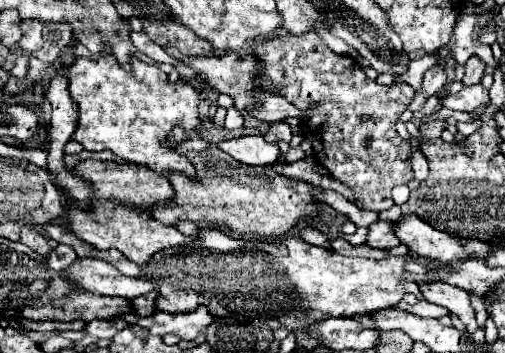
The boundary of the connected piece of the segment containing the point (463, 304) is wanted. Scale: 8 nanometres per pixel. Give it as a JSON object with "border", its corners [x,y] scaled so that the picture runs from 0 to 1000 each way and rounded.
{"border":[[[875,796],[875,802],[836,802],[832,824],[844,853],[875,864],[887,881],[895,881],[899,892],[907,892],[915,904],[915,915],[923,921],[927,943],[939,943],[947,932],[947,915],[939,904],[939,875],[931,870],[927,830],[919,819]]]}

